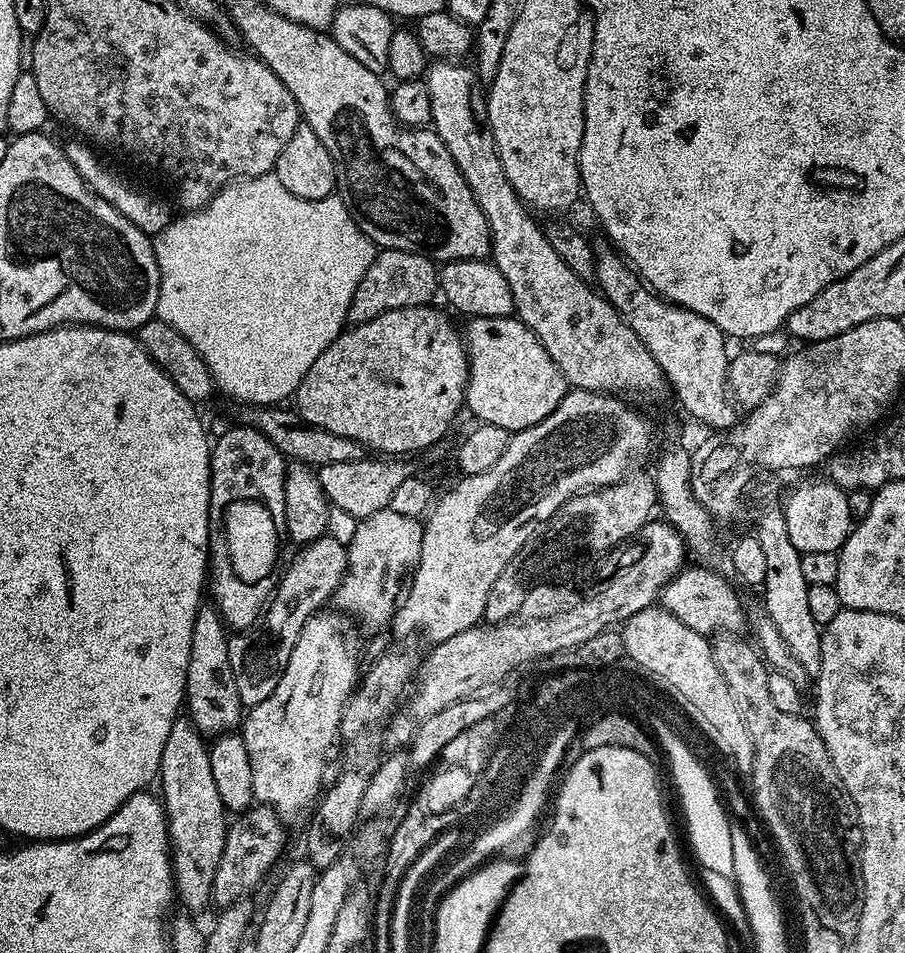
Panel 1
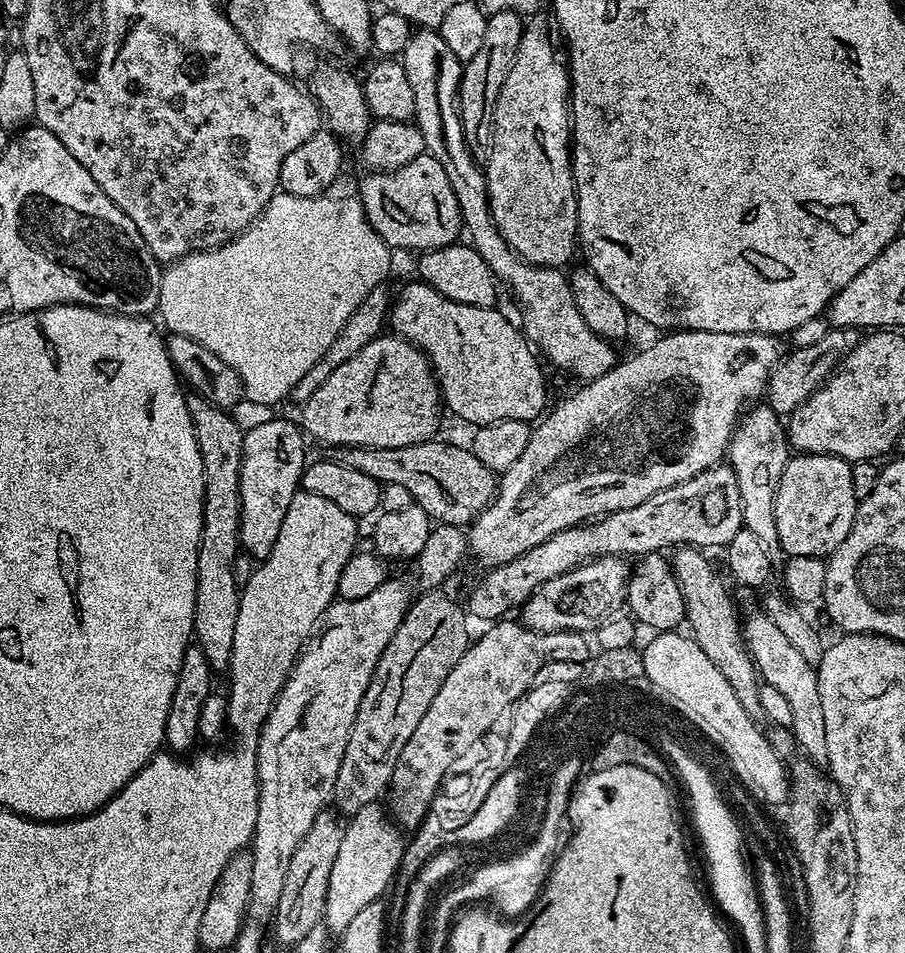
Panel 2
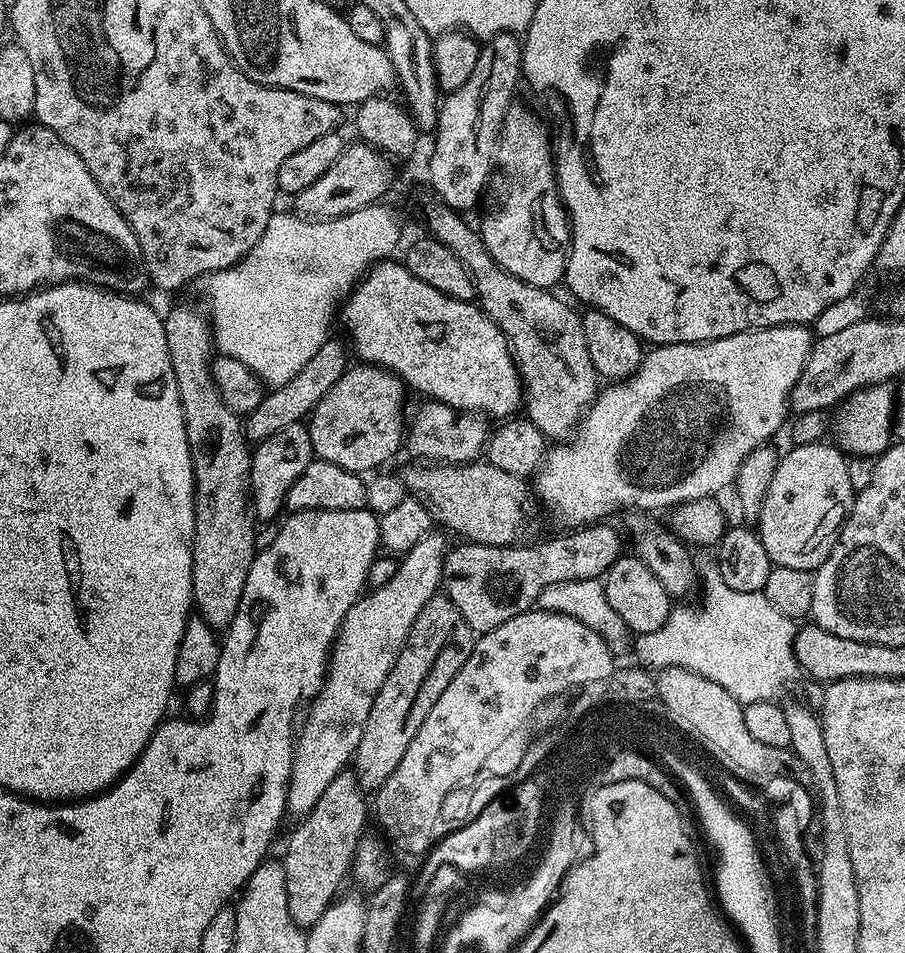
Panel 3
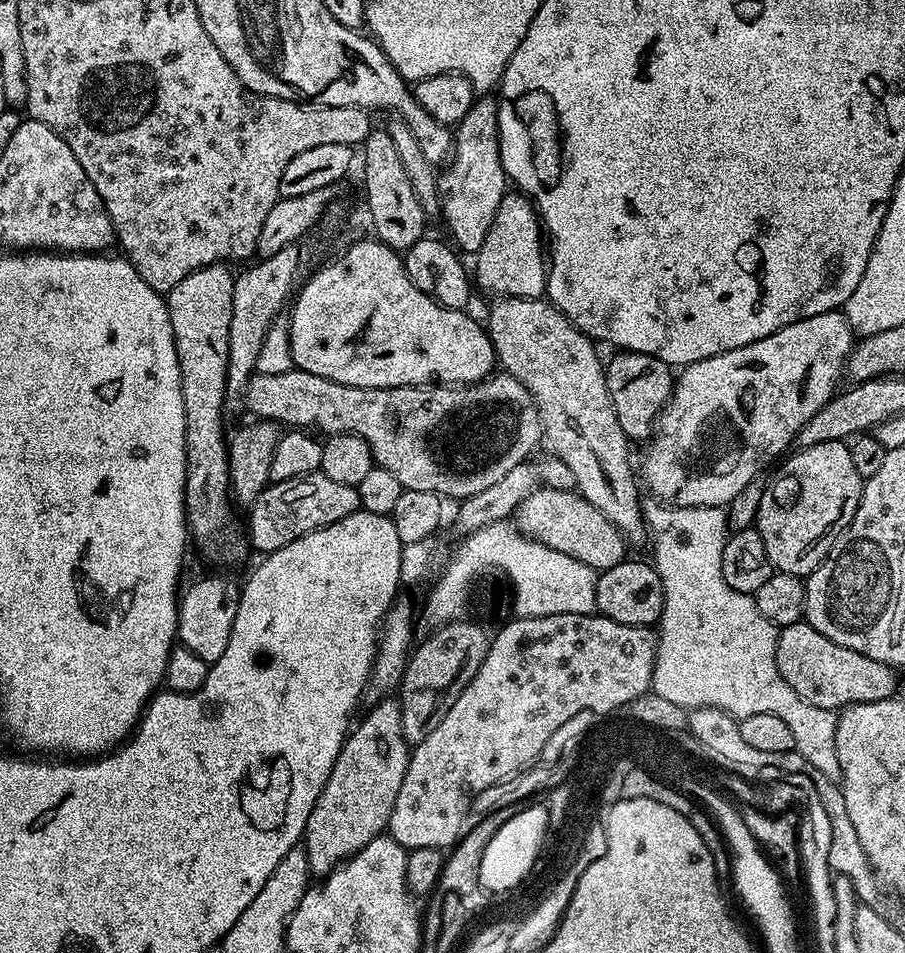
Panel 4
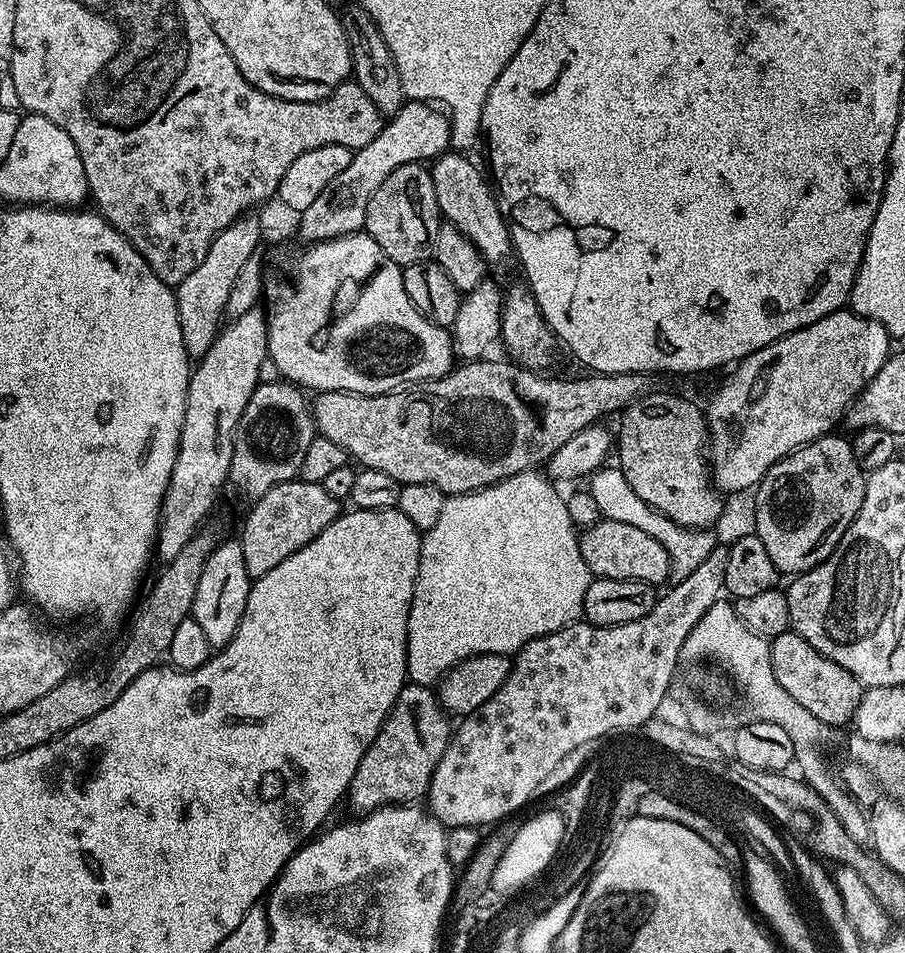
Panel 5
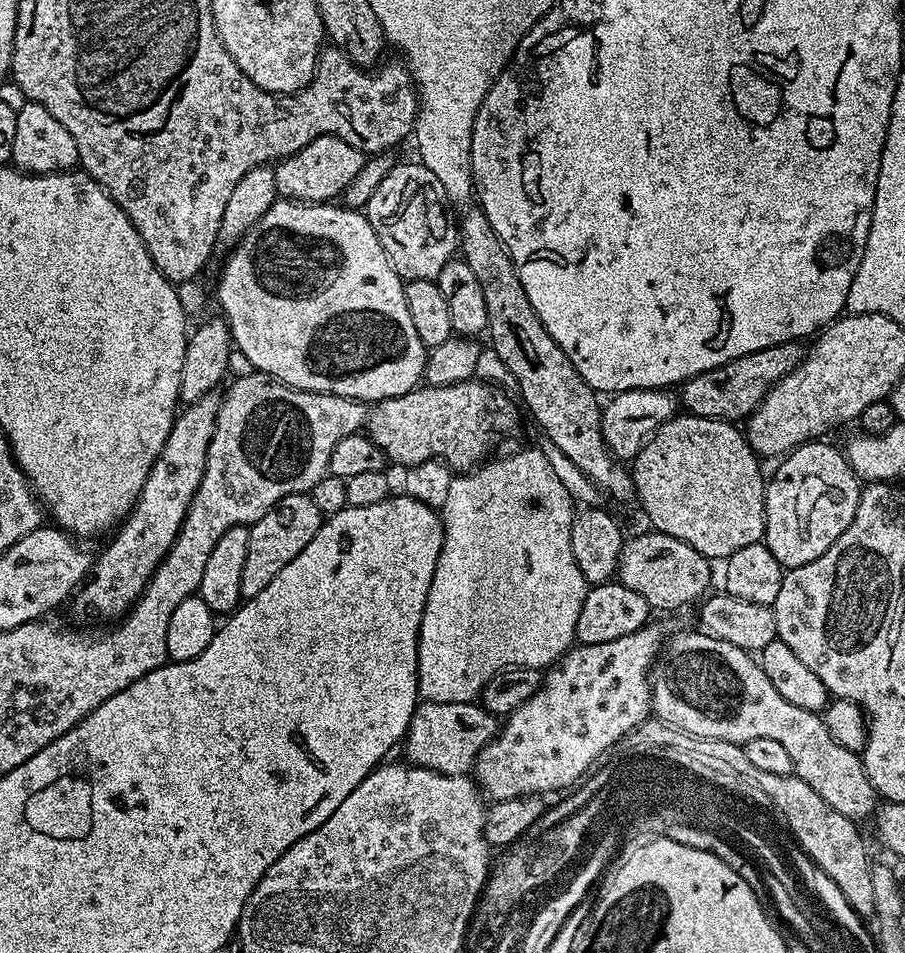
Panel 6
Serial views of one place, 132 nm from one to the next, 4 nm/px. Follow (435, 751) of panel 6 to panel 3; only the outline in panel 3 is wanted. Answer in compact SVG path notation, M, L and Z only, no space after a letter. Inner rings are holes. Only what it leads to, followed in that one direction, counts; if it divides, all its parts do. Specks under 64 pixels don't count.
M345 770L339 772L326 786L322 798L318 798L316 807L299 821L300 824L292 832L288 840L288 849L282 855L282 863L286 870L286 906L290 906L290 918L299 928L311 929L312 925L326 914L326 910L337 899L336 891L344 880L344 875L353 871L353 859L361 837L365 835L364 823L370 820L370 804L364 801L365 789L360 787L355 771Z

